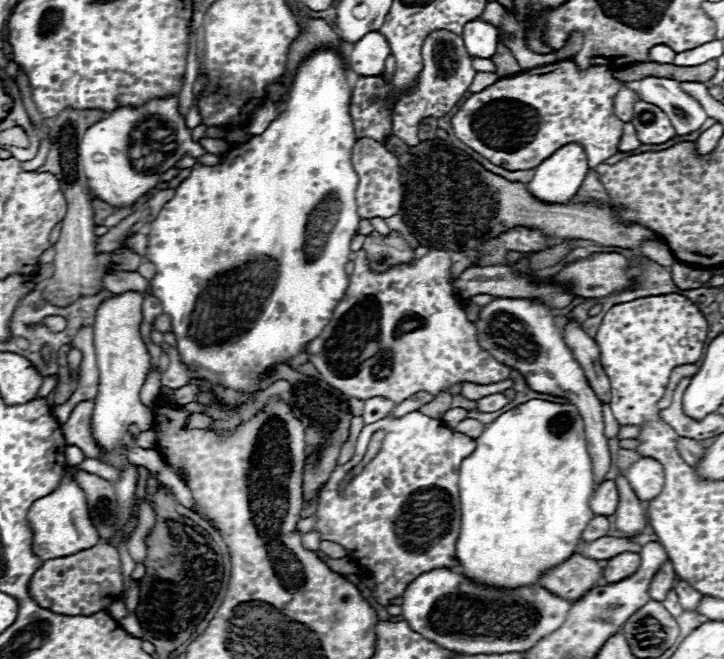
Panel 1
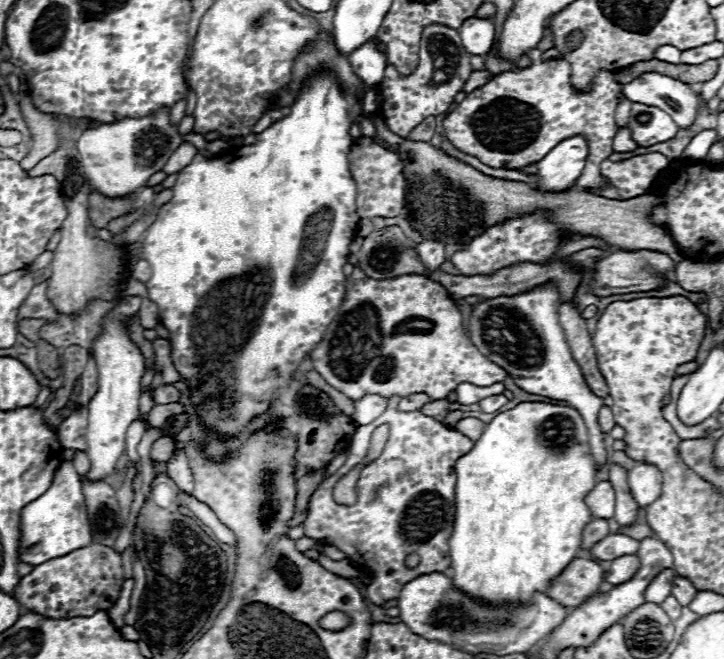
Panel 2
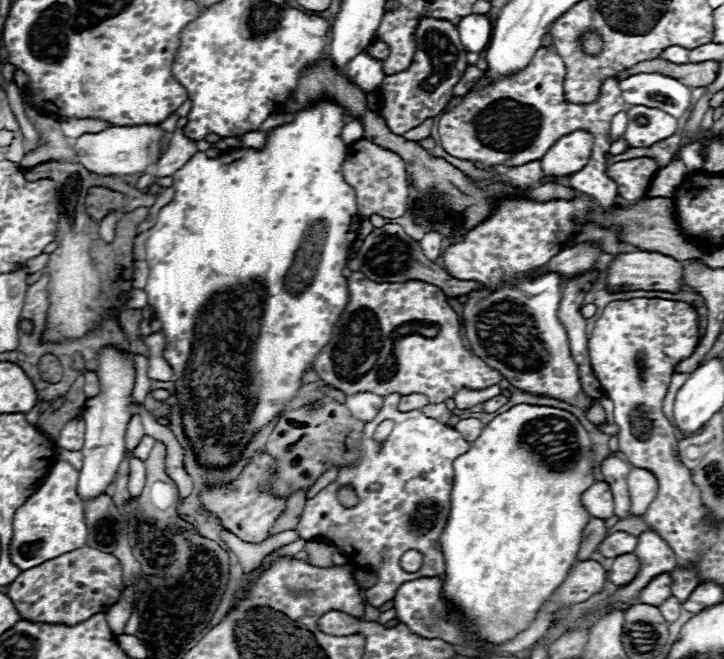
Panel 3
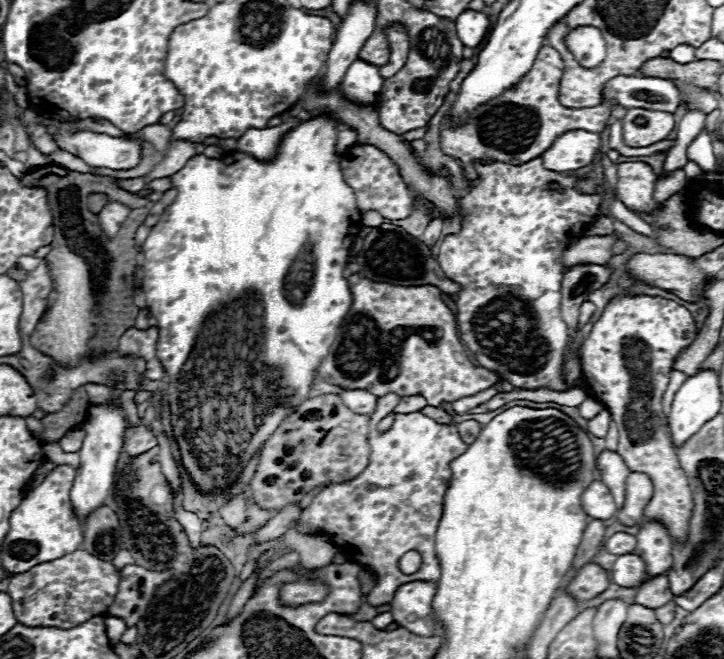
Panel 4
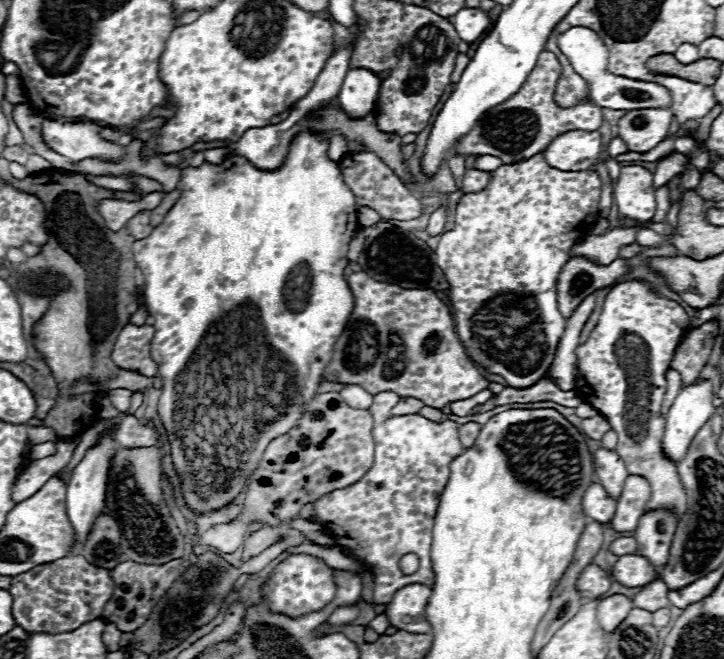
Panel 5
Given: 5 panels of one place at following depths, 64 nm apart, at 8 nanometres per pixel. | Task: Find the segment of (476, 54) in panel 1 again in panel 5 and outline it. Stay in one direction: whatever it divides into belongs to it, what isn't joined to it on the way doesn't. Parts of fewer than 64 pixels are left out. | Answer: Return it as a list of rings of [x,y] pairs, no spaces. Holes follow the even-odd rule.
[[[464,8],[452,18],[452,24],[466,44],[474,44],[490,26],[490,18],[480,8]]]

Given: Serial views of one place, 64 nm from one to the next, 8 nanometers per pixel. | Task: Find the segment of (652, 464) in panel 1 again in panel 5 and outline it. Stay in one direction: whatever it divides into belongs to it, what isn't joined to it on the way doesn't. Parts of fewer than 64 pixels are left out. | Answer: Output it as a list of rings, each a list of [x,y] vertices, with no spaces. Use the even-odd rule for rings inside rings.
[[[628,476],[620,500],[616,502],[616,514],[612,518],[612,528],[618,532],[636,530],[640,518],[646,512],[650,500],[650,484],[642,476]]]

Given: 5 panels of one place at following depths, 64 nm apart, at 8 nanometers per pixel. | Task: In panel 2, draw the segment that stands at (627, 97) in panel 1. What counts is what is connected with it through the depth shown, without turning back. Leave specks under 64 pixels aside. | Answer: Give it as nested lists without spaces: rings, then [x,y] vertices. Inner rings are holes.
[[[622,96],[620,104],[616,108],[616,124],[618,126],[626,126],[628,124],[628,120],[630,120],[630,106],[632,106],[632,102],[626,96]]]

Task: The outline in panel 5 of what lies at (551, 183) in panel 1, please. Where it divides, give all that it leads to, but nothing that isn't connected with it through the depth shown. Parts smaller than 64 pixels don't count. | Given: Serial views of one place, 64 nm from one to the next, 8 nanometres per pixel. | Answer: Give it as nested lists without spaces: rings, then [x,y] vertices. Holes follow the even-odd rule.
[[[570,130],[560,134],[542,154],[550,168],[562,172],[588,170],[602,152],[600,132]]]

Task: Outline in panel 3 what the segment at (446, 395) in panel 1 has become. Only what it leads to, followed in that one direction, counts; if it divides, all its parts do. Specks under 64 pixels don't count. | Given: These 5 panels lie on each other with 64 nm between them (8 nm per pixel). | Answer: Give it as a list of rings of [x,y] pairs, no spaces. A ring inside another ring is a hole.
[[[428,404],[428,406],[420,408],[420,410],[422,410],[426,416],[430,416],[430,418],[442,422],[442,424],[446,424],[448,418],[450,418],[450,410],[446,408],[446,404]]]

